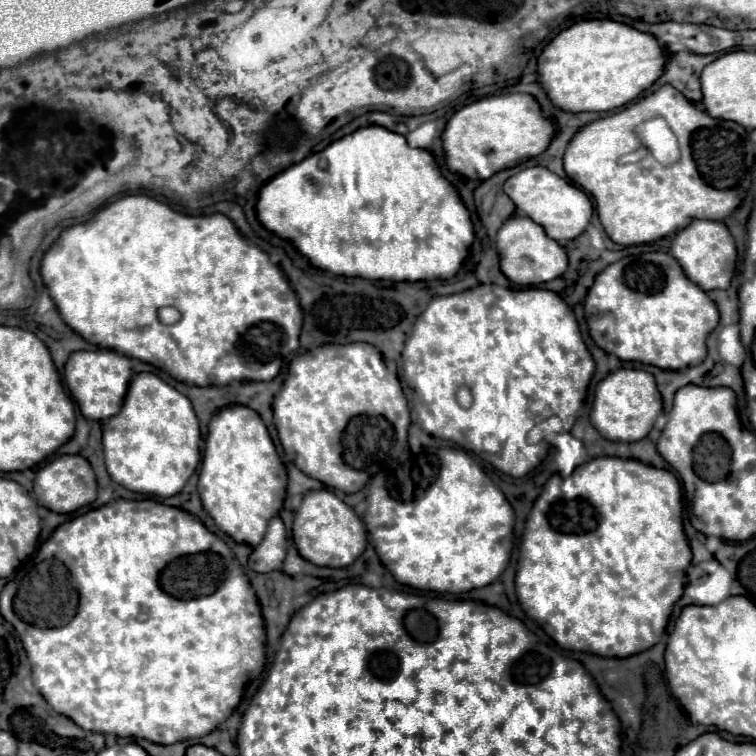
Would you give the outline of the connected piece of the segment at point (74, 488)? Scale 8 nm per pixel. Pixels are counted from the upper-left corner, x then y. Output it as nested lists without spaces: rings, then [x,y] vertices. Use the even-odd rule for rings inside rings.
[[[60,455],[38,469],[34,479],[34,495],[40,505],[56,513],[72,513],[96,499],[96,475],[82,455]]]

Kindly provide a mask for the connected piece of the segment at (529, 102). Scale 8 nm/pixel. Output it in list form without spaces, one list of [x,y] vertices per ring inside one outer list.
[[[524,93],[496,95],[478,99],[456,111],[448,119],[442,133],[442,149],[446,153],[446,165],[450,173],[484,181],[498,173],[500,167],[516,167],[518,163],[540,155],[555,133],[556,125],[542,115],[534,97]]]

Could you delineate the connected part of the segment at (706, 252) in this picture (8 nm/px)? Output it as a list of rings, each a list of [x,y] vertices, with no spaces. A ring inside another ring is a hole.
[[[704,219],[692,221],[688,227],[680,229],[674,235],[670,253],[680,263],[684,275],[688,275],[688,279],[692,279],[692,283],[696,283],[700,289],[712,291],[712,289],[730,287],[730,279],[732,279],[734,267],[736,267],[736,245],[724,223],[704,221]],[[696,279],[706,279],[706,281],[696,281]]]

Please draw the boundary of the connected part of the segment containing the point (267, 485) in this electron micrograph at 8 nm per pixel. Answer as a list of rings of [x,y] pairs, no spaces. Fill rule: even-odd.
[[[228,405],[212,417],[198,491],[204,509],[216,521],[220,531],[228,533],[238,543],[252,547],[264,539],[268,521],[282,509],[284,503],[286,469],[274,449],[266,425],[254,409]]]

